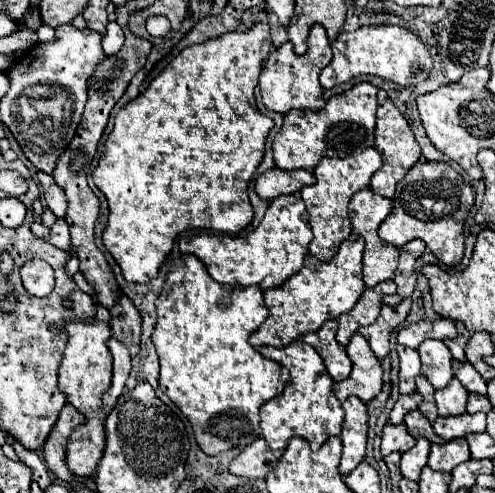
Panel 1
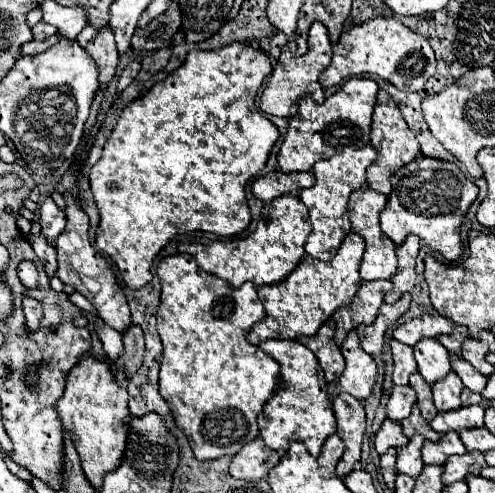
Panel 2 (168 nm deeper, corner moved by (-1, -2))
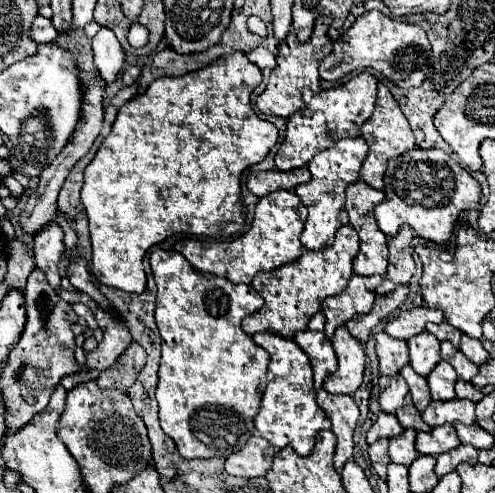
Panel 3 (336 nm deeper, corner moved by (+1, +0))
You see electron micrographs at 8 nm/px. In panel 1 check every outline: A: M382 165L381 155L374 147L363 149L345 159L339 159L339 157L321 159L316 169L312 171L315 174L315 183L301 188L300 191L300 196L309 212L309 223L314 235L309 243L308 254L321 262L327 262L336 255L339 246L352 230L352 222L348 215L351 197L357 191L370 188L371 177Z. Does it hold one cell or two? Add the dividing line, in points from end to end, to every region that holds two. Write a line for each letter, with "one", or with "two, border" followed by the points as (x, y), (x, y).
A: one

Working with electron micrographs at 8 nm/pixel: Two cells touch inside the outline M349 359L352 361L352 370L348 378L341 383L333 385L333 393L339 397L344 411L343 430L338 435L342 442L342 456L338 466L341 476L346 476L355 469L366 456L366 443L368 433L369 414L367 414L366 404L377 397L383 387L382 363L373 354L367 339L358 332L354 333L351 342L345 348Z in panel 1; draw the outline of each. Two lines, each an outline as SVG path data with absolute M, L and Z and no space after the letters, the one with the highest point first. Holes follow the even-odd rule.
M358 332L354 333L345 351L352 361L351 374L341 383L333 385L333 393L340 402L356 396L367 404L379 395L383 387L382 363L373 354L367 339Z
M349 396L346 401L342 401L342 409L343 430L338 435L342 442L342 456L338 471L344 477L349 475L366 456L369 414L366 403L356 396Z

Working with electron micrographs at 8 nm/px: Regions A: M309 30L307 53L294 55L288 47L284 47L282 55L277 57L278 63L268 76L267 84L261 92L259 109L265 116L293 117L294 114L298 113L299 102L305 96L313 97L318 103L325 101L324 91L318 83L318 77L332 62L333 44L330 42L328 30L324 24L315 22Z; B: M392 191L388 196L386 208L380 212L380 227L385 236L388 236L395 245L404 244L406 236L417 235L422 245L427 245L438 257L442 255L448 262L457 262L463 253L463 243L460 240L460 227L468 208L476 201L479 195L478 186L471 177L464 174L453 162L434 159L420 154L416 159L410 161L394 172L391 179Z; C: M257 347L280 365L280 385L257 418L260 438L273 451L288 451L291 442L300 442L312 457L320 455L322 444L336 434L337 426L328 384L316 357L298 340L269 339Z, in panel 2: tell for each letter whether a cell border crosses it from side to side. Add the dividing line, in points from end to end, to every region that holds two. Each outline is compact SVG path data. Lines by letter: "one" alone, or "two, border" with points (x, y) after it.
A: one
B: one
C: one

